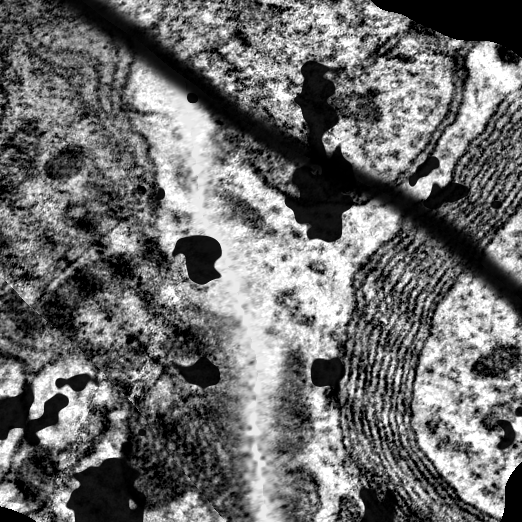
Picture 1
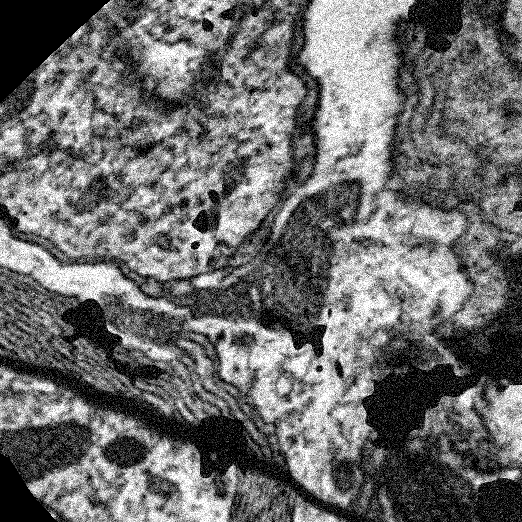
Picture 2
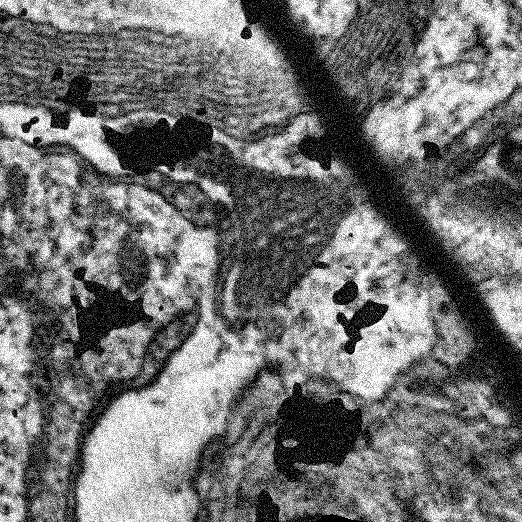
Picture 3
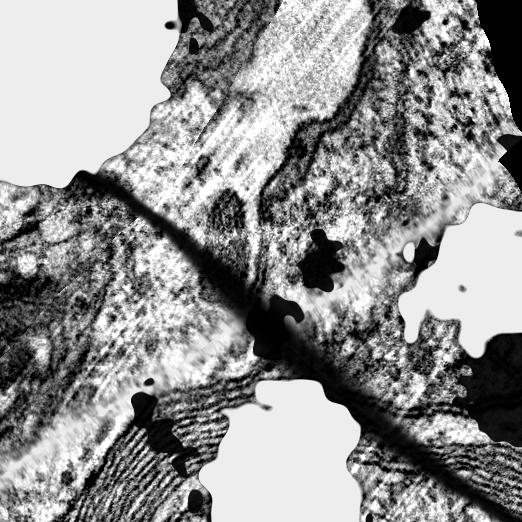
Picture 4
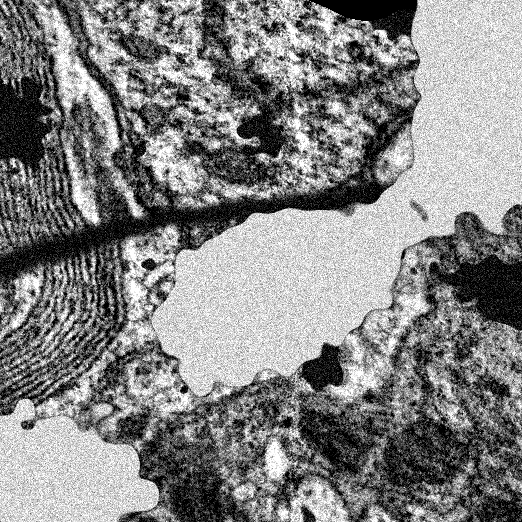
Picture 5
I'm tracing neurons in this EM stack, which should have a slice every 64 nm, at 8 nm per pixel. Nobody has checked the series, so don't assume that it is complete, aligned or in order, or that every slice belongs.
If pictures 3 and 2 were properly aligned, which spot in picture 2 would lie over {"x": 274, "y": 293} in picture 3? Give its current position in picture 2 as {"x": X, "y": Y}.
{"x": 320, "y": 242}

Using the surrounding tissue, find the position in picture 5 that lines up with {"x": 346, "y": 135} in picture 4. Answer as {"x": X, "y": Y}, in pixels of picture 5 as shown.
{"x": 353, "y": 144}

